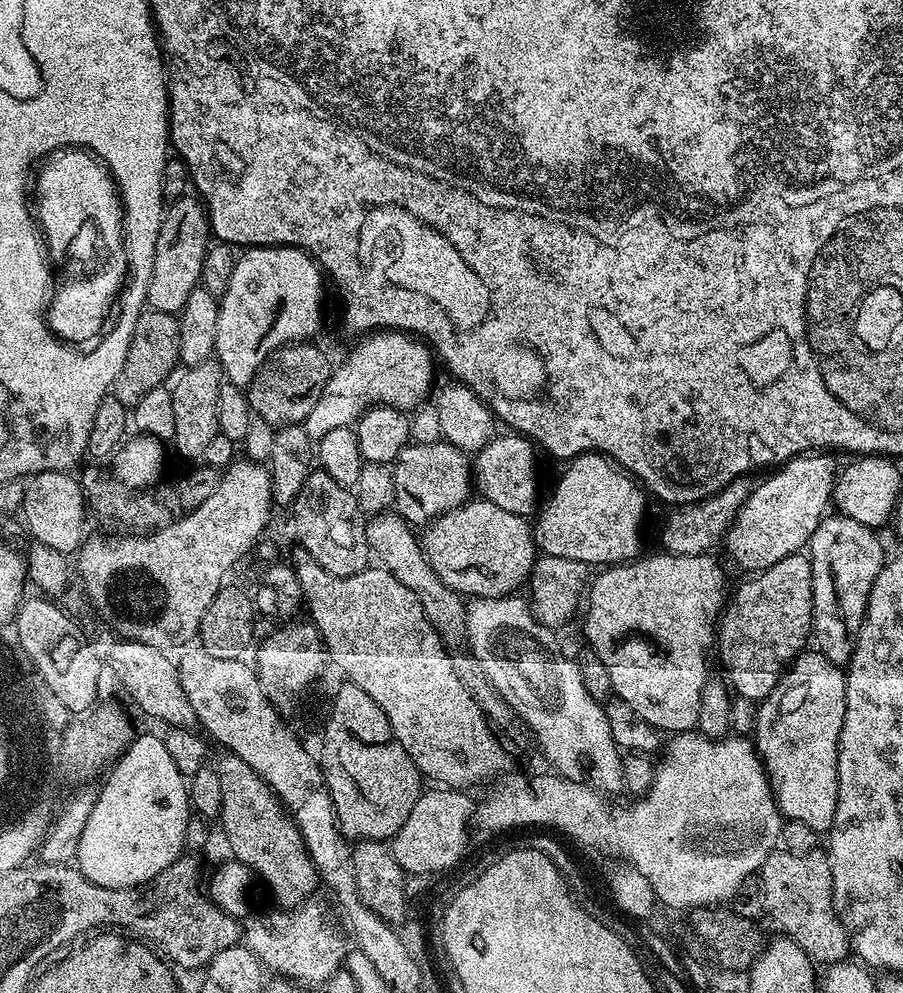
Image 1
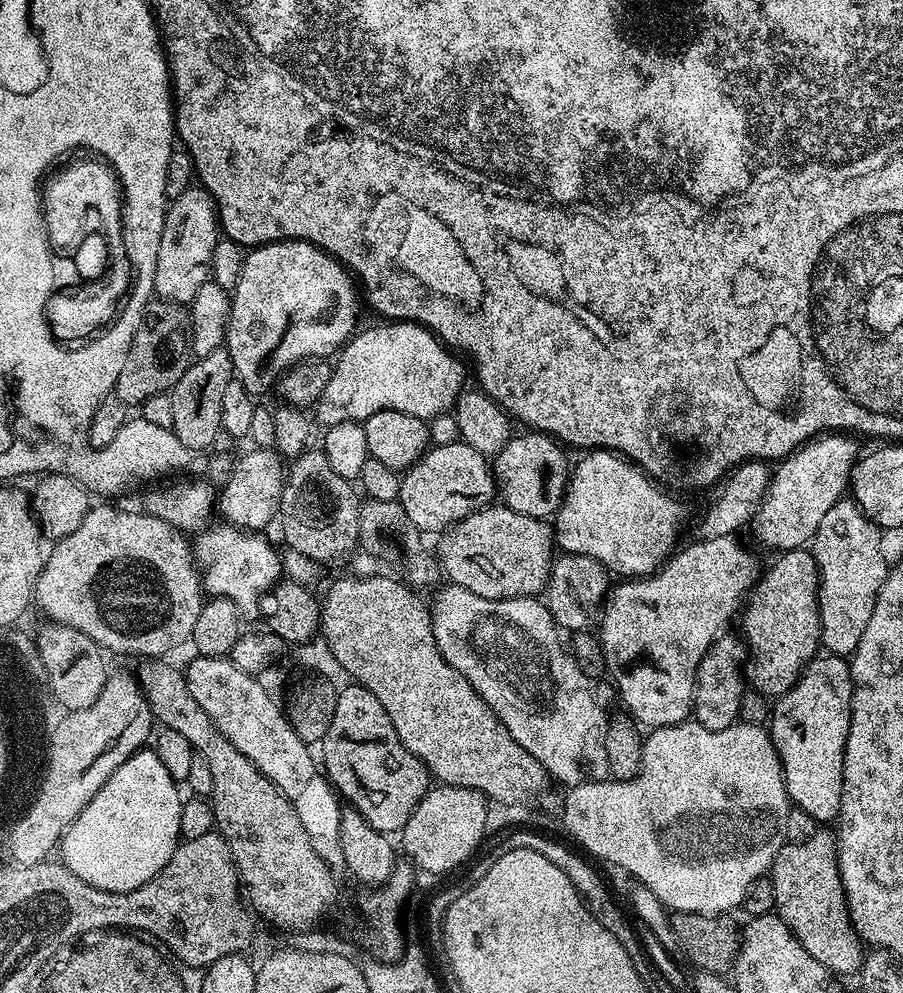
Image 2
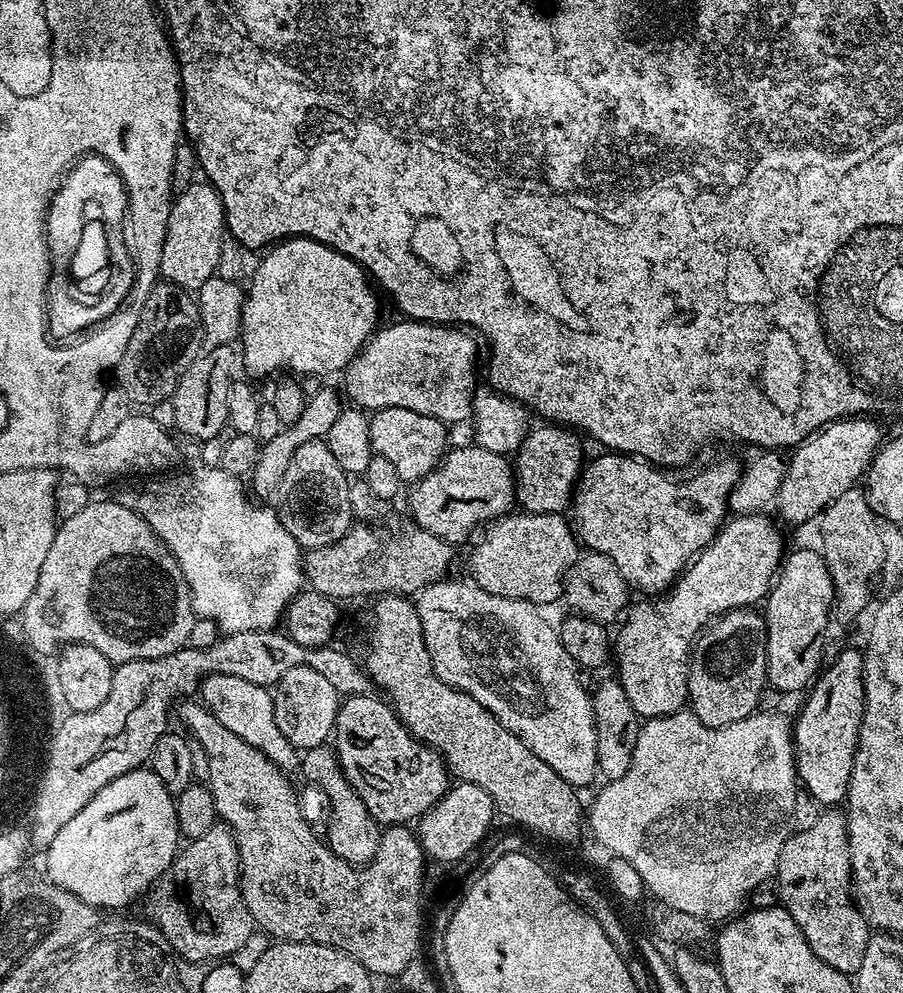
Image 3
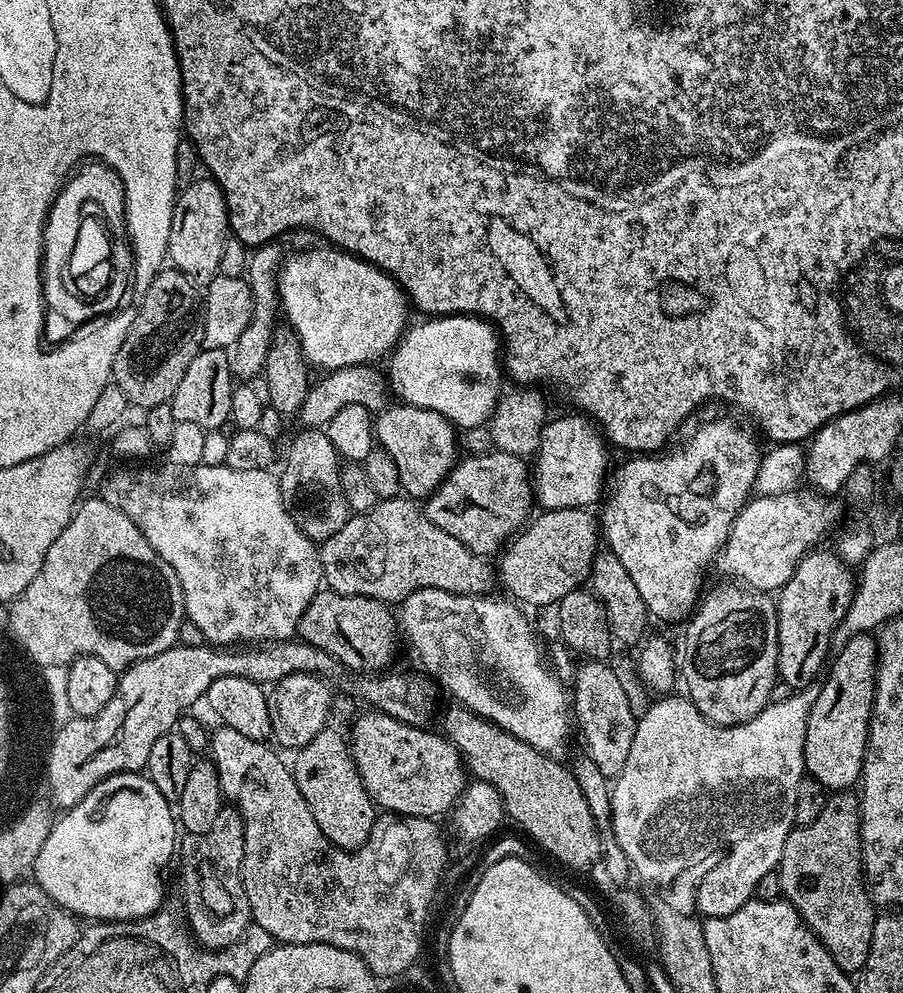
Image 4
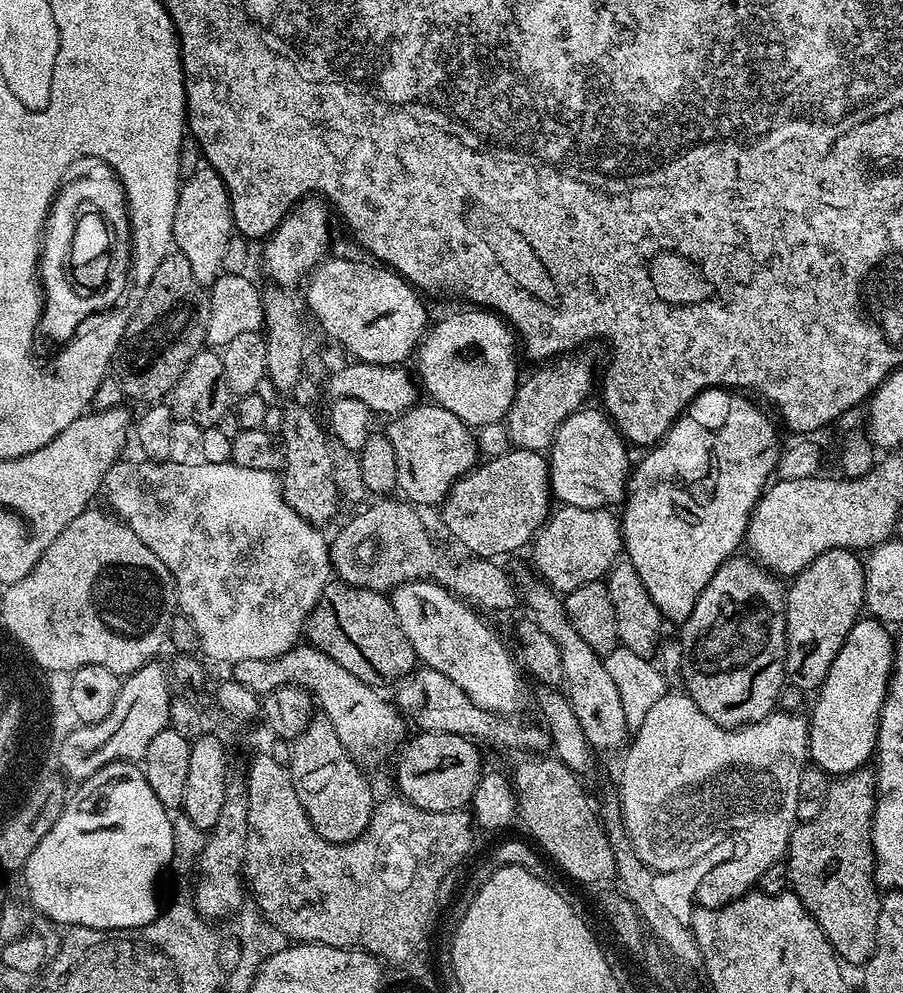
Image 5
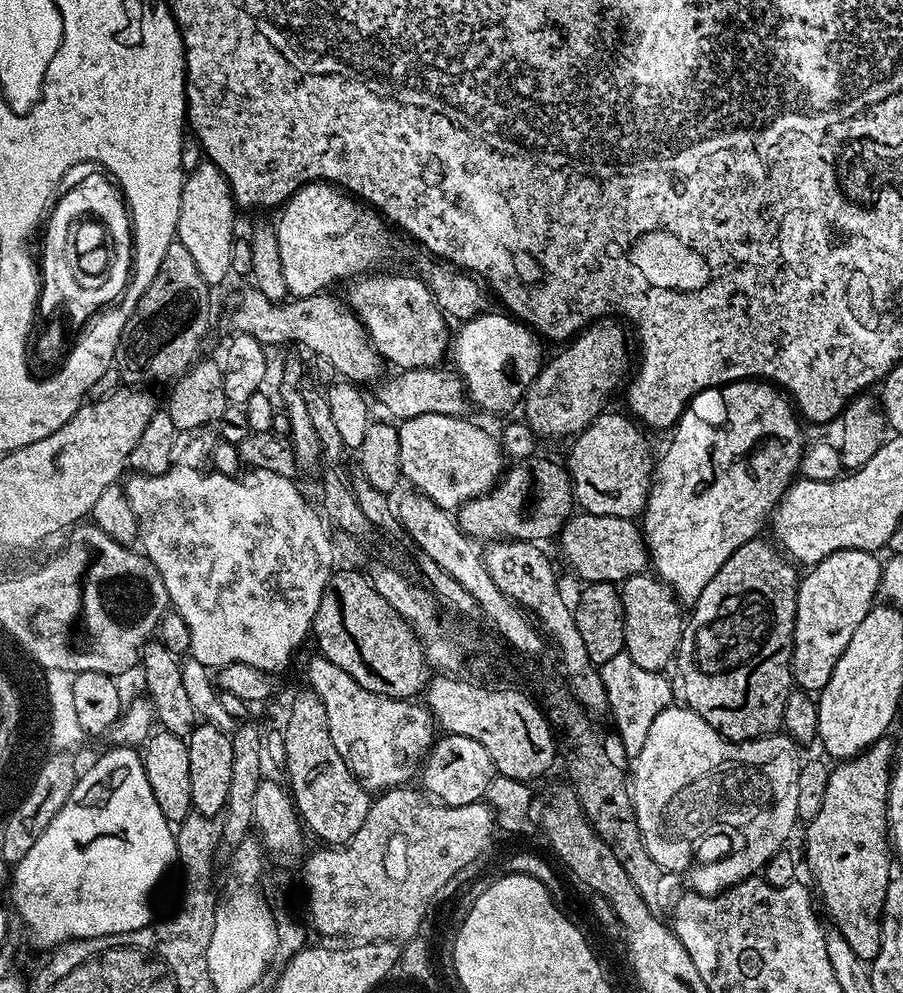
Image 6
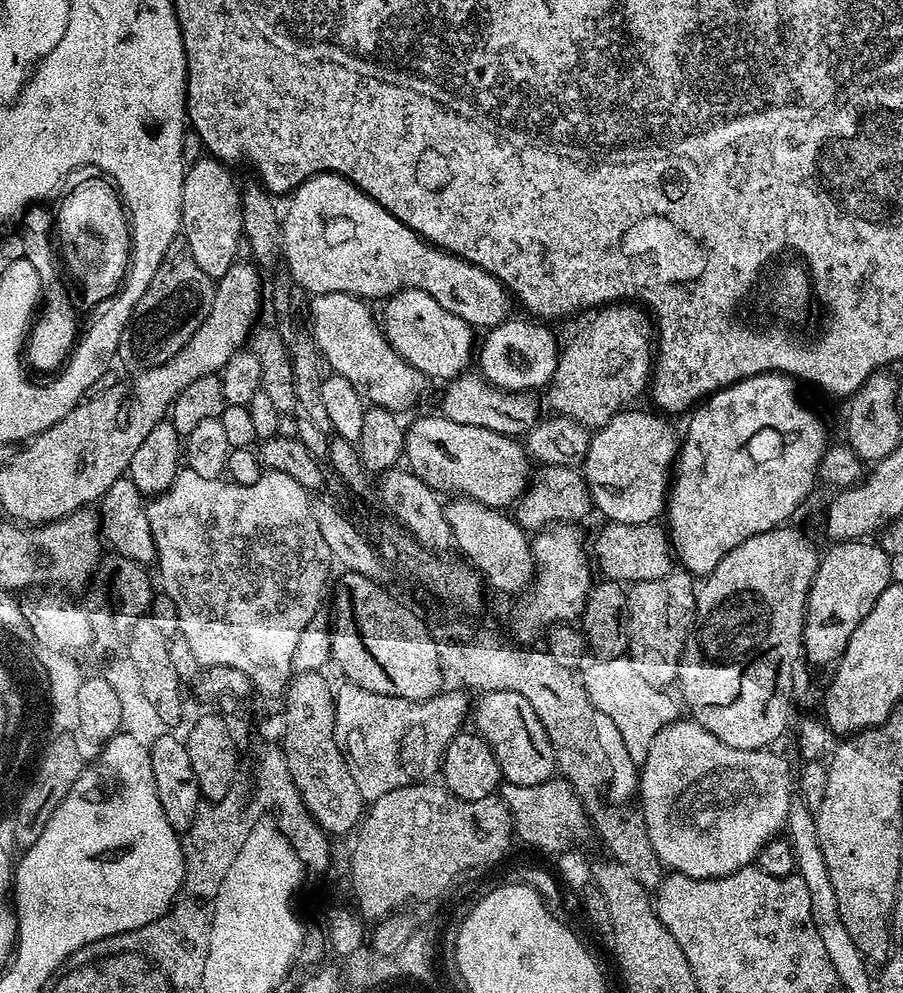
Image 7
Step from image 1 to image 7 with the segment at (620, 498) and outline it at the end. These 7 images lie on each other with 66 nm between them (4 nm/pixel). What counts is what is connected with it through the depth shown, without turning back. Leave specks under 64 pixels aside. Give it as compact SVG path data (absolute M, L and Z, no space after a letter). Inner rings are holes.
M763 372L745 380L739 380L729 388L721 388L719 392L712 393L687 417L689 418L688 433L685 436L683 433L682 443L678 448L674 479L671 481L666 501L666 517L668 516L666 531L672 542L672 551L679 567L685 572L692 573L693 577L709 576L714 566L718 566L718 562L722 562L722 558L726 558L726 554L730 554L734 546L742 546L746 538L754 538L754 534L762 534L771 528L787 525L791 521L788 519L803 506L804 499L811 494L812 487L818 484L820 463L824 457L824 451L830 447L830 439L828 440L828 432L824 429L823 422L800 401L800 392L796 387L798 387L797 381L791 376L782 376L778 372Z

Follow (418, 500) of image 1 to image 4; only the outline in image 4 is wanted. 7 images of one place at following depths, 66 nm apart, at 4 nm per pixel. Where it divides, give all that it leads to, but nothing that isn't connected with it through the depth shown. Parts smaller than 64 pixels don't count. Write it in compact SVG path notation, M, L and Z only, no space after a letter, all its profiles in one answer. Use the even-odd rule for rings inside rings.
M493 450L481 456L465 455L448 477L432 491L426 500L426 513L430 522L444 530L478 556L492 558L503 549L510 537L529 523L534 509L534 480L525 457Z

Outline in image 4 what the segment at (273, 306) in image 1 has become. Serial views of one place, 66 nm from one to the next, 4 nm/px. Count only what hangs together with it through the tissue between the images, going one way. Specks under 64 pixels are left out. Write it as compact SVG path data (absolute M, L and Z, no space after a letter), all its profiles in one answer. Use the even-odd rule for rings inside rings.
M335 246L312 248L309 252L300 252L283 261L278 273L278 304L284 307L287 327L295 332L304 358L313 369L331 370L349 368L355 364L371 365L372 360L387 357L400 342L409 327L409 301L403 288L392 279L389 273L377 268L351 252Z

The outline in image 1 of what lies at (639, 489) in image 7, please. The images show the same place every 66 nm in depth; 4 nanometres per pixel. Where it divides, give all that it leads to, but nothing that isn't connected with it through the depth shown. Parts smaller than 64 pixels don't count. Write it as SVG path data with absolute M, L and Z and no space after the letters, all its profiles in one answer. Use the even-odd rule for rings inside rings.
M493 435L484 449L475 453L474 484L479 495L494 502L494 506L502 506L502 510L510 510L510 514L528 518L537 511L541 499L540 468L536 465L538 449L527 436L507 435Z

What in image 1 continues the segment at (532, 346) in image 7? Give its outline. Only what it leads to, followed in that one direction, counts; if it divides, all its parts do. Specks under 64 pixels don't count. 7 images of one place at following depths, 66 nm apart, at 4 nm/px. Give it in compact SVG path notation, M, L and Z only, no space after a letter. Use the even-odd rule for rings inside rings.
M376 330L365 335L348 352L348 357L333 367L314 410L306 414L304 429L313 442L330 430L347 428L373 406L409 410L428 396L432 384L433 353L423 340L407 333Z

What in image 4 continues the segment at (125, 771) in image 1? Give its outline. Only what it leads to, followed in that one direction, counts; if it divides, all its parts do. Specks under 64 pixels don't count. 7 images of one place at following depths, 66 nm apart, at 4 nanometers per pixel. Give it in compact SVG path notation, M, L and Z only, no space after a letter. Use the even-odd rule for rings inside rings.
M119 772L107 776L90 790L73 808L65 811L53 824L34 865L34 880L40 889L62 906L65 912L88 922L141 920L161 911L164 880L160 875L172 860L176 848L178 820L170 802L158 794L158 786L140 772Z

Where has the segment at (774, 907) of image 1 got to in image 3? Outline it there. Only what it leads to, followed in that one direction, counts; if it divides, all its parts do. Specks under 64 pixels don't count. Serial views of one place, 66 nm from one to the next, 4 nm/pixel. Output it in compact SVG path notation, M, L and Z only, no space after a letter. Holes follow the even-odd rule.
M826 808L821 811L817 822L809 830L791 833L782 846L779 861L776 864L774 881L777 885L781 907L794 918L803 937L810 943L814 954L818 955L828 966L833 966L840 973L854 976L862 966L863 955L872 930L868 920L861 914L855 904L852 893L852 863L850 862L847 834L847 815L838 808Z

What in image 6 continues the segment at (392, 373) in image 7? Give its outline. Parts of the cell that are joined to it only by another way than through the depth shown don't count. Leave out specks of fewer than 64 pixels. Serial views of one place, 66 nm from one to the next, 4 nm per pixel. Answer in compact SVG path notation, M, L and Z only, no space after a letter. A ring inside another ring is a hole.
M301 295L291 302L284 302L284 312L272 312L272 341L279 346L286 345L287 340L305 344L314 355L321 356L337 372L337 377L357 385L364 386L367 380L379 381L382 376L380 371L386 368L386 364L376 352L364 323L343 299L335 300L328 295Z

